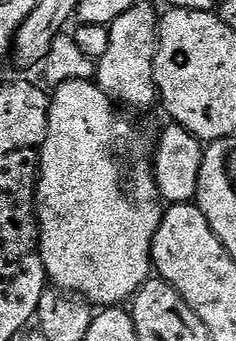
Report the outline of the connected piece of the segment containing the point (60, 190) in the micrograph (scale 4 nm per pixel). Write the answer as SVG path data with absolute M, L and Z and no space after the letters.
M72 80L65 84L55 85L48 102L48 125L44 141L40 147L40 167L36 181L36 214L40 226L40 257L49 281L57 289L69 294L75 294L88 301L93 306L120 306L131 301L136 291L150 279L152 267L152 243L154 234L164 217L165 209L162 207L160 191L152 173L152 160L150 148L140 141L136 128L128 120L120 120L117 105L111 100L100 85L89 80Z

